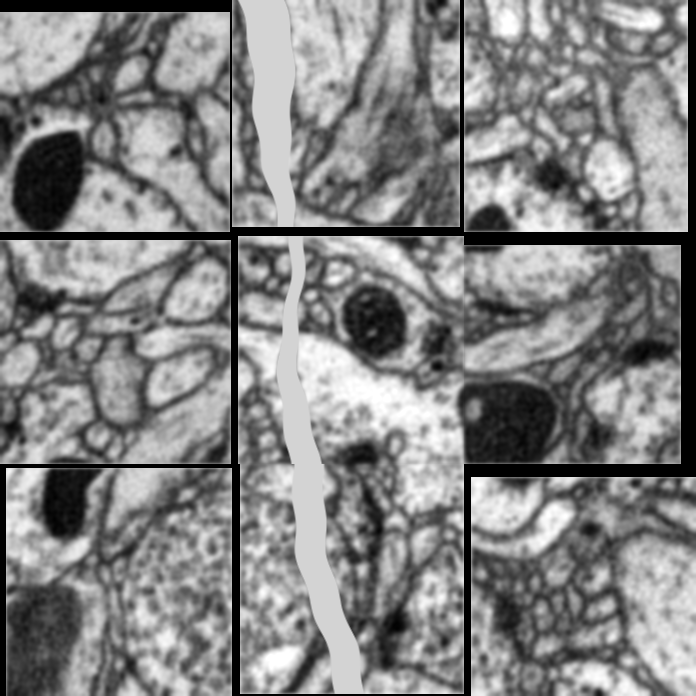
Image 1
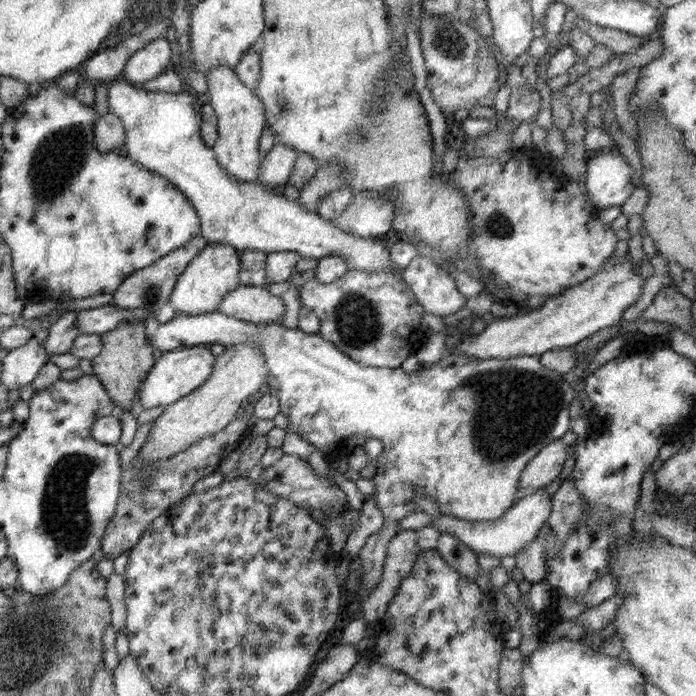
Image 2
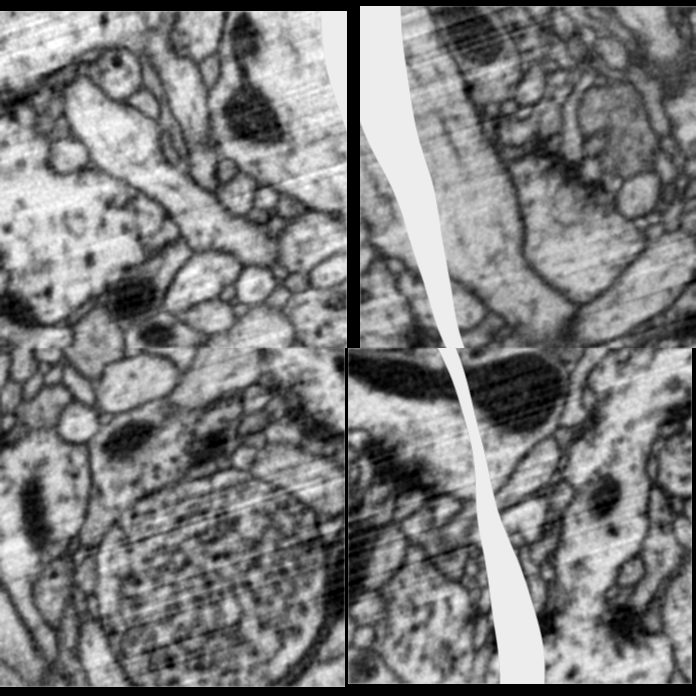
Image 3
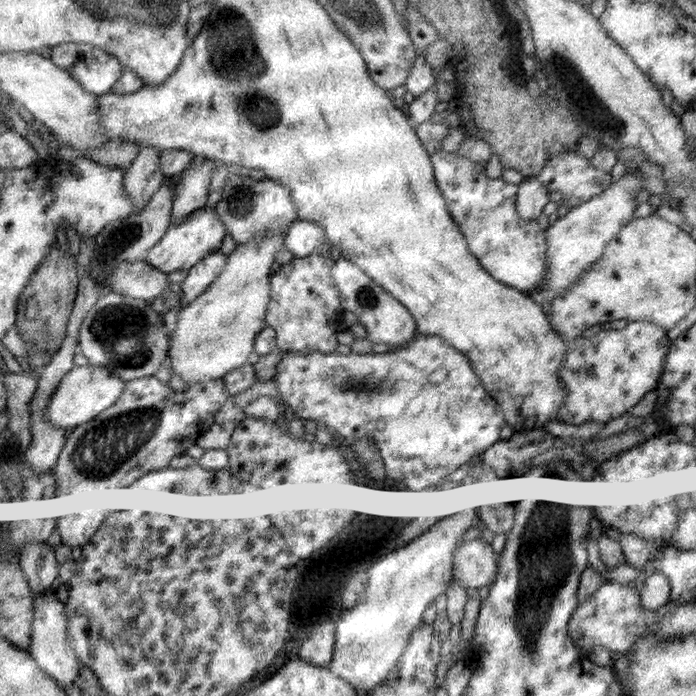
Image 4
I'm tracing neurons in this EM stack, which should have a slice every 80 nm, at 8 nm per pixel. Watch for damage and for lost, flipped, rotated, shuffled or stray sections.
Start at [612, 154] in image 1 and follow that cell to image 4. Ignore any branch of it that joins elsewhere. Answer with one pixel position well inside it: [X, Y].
[533, 197]

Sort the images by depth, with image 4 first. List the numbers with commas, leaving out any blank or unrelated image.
4, 3, 2, 1

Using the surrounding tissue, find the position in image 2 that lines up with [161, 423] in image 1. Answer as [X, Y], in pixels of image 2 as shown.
[172, 415]

